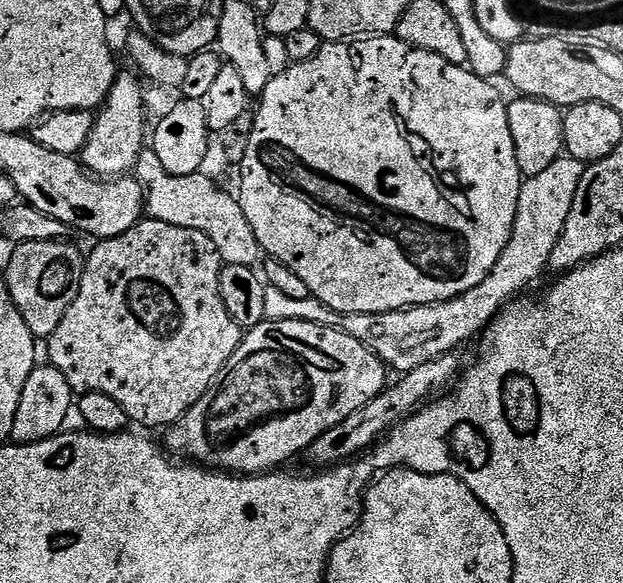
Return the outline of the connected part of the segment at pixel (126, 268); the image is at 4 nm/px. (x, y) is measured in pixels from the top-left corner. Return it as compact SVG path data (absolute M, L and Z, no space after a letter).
M141 218L134 227L126 230L126 234L118 234L109 240L99 241L95 246L97 248L92 253L87 253L82 282L78 286L78 294L70 310L66 310L62 322L58 322L58 330L54 330L54 334L47 337L48 364L66 377L66 382L70 382L73 393L106 394L106 398L114 398L114 402L118 402L118 406L126 410L129 421L133 425L141 424L144 428L167 429L177 424L199 402L202 394L210 390L210 386L216 381L226 362L230 362L234 350L238 350L242 339L242 329L236 325L234 318L230 318L230 314L226 314L226 306L218 290L218 278L222 267L219 252L215 249L214 242L204 233L181 226L172 226L167 222L151 218Z

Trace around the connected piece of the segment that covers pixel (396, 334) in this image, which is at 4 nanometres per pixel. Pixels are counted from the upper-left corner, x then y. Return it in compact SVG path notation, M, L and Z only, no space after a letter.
M562 154L542 174L534 174L527 177L520 185L518 194L518 214L514 218L514 230L506 250L502 250L502 258L494 262L494 270L474 290L466 290L466 294L456 296L452 300L443 300L437 304L419 304L417 308L404 308L403 310L394 310L393 312L383 312L382 314L346 314L344 312L335 312L321 302L321 300L298 298L284 298L278 294L278 290L268 288L268 298L271 303L268 306L267 319L278 320L283 317L286 320L305 320L321 324L327 328L337 328L350 338L358 338L367 348L378 357L389 369L403 374L430 362L434 358L444 356L447 352L455 352L467 340L475 341L487 329L488 325L517 299L543 272L549 271L548 259L550 254L554 254L554 246L558 243L558 238L562 238L562 230L566 227L566 217L574 206L574 194L578 191L578 182L582 182L582 174L586 165L580 160L575 160L572 156Z

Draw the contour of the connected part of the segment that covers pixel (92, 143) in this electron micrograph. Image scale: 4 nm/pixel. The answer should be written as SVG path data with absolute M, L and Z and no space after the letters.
M121 71L110 94L95 113L96 125L82 153L82 164L89 173L100 178L119 178L131 173L139 154L146 148L146 119L143 110L145 85L139 84L130 73Z

